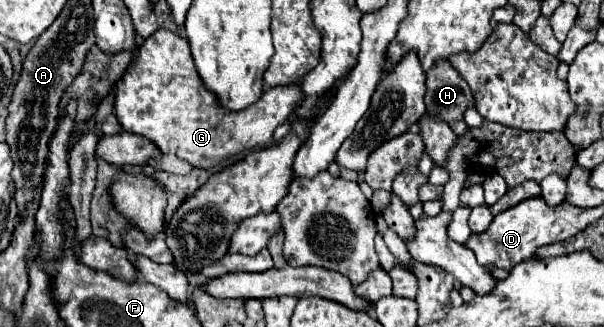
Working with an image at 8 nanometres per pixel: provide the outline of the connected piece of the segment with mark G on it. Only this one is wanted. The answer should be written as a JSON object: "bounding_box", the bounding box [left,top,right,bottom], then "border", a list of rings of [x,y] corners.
{"bounding_box":[114,29,306,169],"border":[[[158,29],[140,45],[138,57],[114,91],[114,113],[124,131],[144,135],[154,141],[162,153],[174,153],[178,159],[202,169],[212,169],[236,153],[270,143],[274,129],[292,121],[296,117],[296,105],[306,99],[300,83],[270,87],[254,105],[244,111],[230,111],[222,107],[218,97],[202,83],[192,61],[188,39],[166,29]]]}

